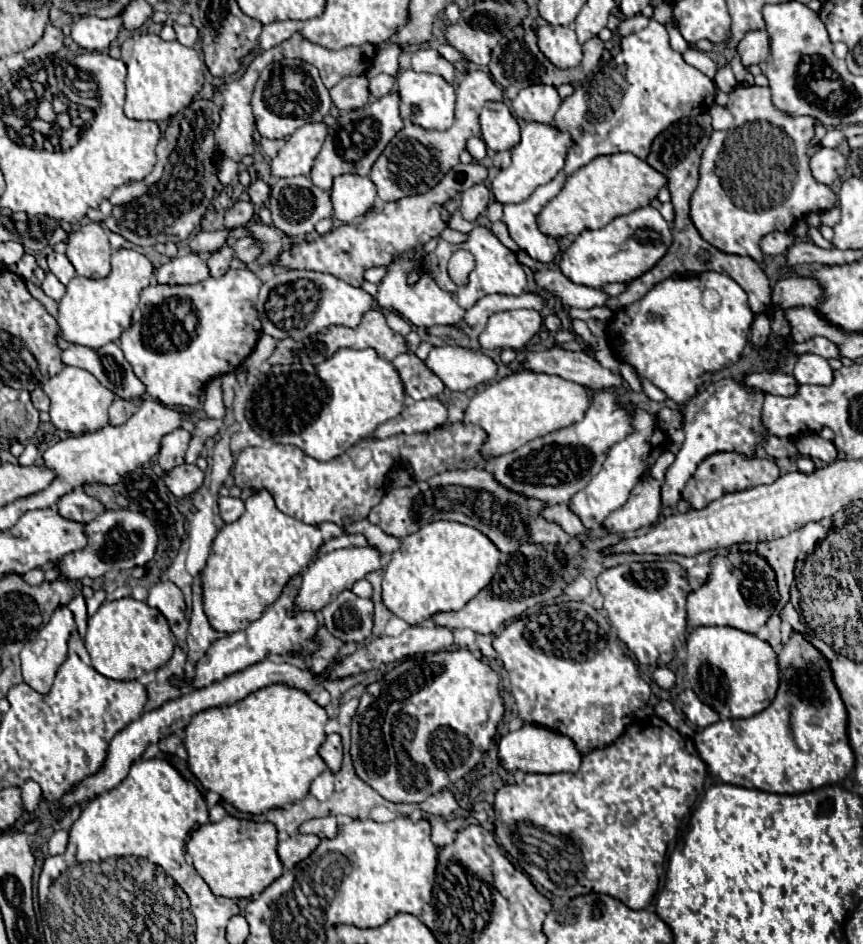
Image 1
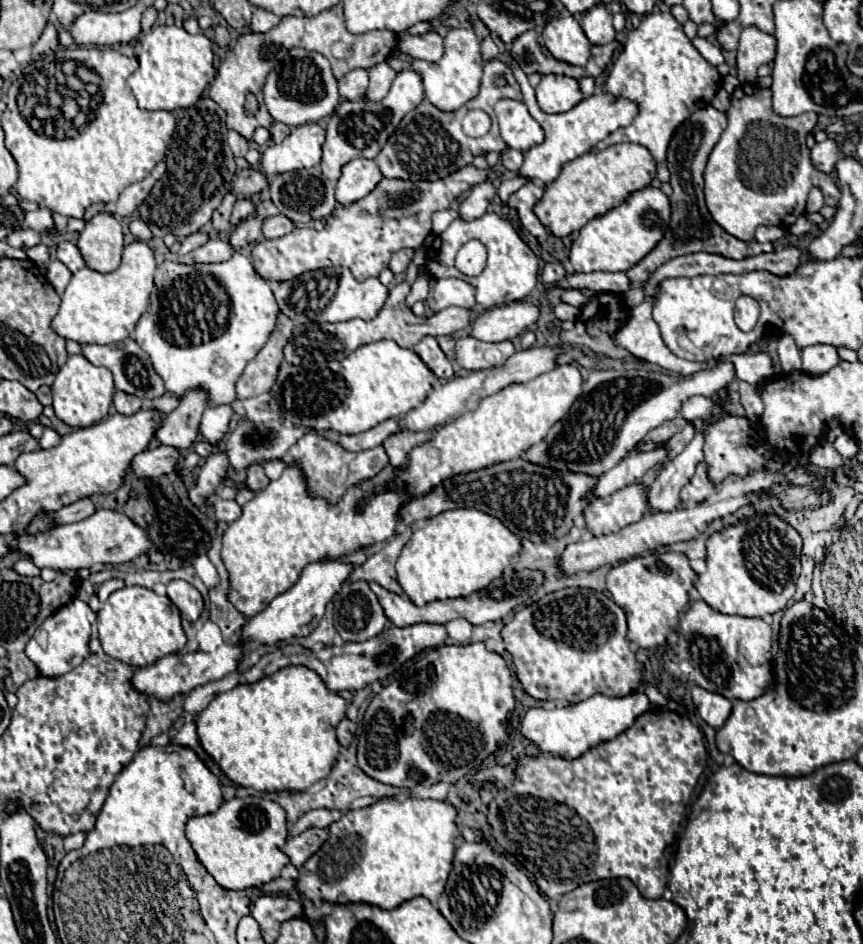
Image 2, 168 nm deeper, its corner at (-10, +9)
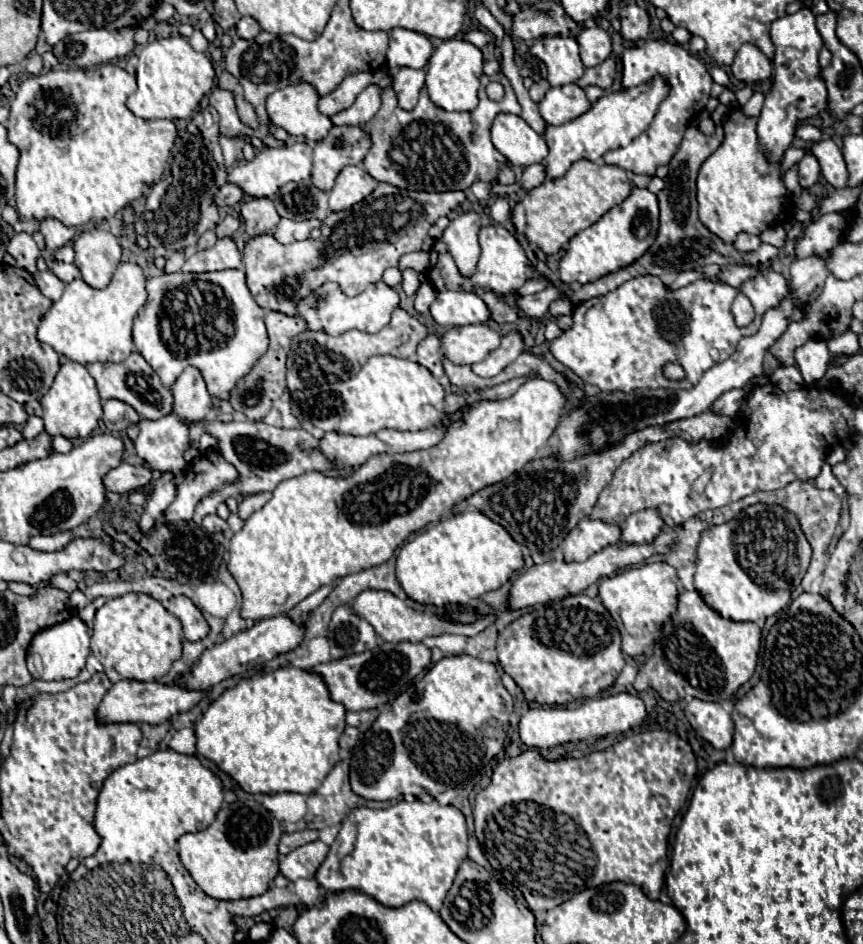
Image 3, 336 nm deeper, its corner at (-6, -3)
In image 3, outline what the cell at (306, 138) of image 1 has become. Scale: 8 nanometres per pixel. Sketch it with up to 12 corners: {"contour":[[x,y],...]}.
{"contour":[[264,147],[228,169],[248,197],[272,197],[308,179],[312,147]]}

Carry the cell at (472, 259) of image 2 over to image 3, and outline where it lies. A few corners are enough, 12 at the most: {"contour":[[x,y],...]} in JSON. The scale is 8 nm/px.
{"contour":[[458,215],[442,239],[462,275],[480,257],[480,215]]}

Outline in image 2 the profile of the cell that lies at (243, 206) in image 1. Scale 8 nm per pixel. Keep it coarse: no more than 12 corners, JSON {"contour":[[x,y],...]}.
{"contour":[[238,199],[232,211],[232,225],[252,217],[252,199]]}

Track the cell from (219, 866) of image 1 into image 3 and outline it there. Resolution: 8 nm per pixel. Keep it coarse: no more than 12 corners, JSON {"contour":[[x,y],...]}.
{"contour":[[226,803],[182,835],[182,865],[206,895],[262,895],[278,873],[280,821]]}

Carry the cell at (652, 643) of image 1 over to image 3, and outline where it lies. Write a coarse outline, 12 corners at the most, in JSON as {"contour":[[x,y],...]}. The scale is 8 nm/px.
{"contour":[[646,563],[600,581],[618,619],[624,655],[654,643],[678,601],[668,563]]}

